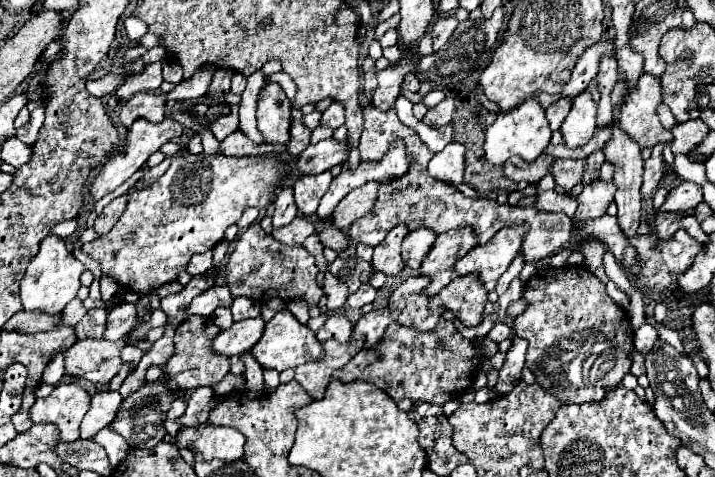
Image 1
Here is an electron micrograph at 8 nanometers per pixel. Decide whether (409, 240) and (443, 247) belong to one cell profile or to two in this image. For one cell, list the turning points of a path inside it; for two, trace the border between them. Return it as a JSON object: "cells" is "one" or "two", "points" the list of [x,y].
{"cells":"two","points":[[419,270],[420,265],[424,260],[424,257],[427,254],[429,254],[430,249],[432,248],[434,241],[436,240],[437,234]]}

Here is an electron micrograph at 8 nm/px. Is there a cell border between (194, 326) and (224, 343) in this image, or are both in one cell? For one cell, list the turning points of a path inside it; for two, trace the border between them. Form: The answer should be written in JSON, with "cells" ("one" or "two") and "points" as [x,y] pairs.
{"cells":"two","points":[[221,330],[221,333],[218,333],[218,336],[214,337],[212,348],[214,350],[214,353],[222,354],[223,356],[229,358]]}

